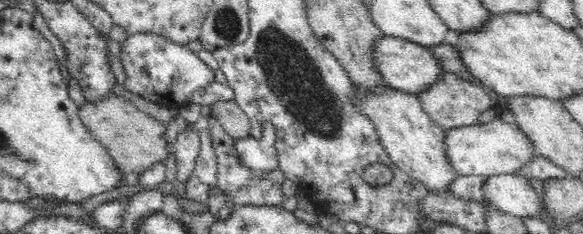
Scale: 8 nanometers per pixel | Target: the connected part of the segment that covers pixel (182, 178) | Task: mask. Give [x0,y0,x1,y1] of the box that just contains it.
[171,130,201,187]

